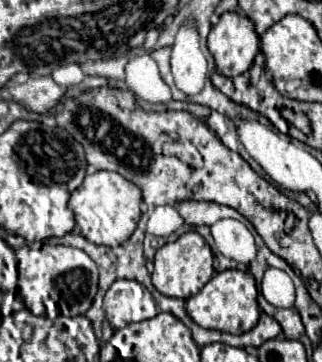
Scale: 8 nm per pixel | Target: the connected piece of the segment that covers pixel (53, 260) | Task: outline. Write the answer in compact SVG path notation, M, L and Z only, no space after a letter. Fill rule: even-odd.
M24 245L16 251L18 259L18 291L28 311L34 315L56 315L60 311L60 301L66 303L70 317L84 315L96 295L98 289L98 267L96 263L76 247L66 245Z

